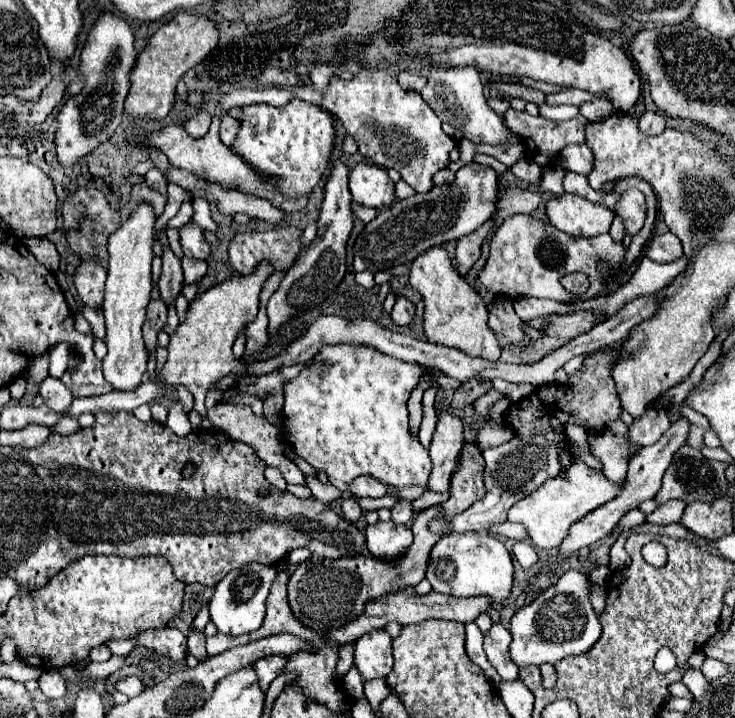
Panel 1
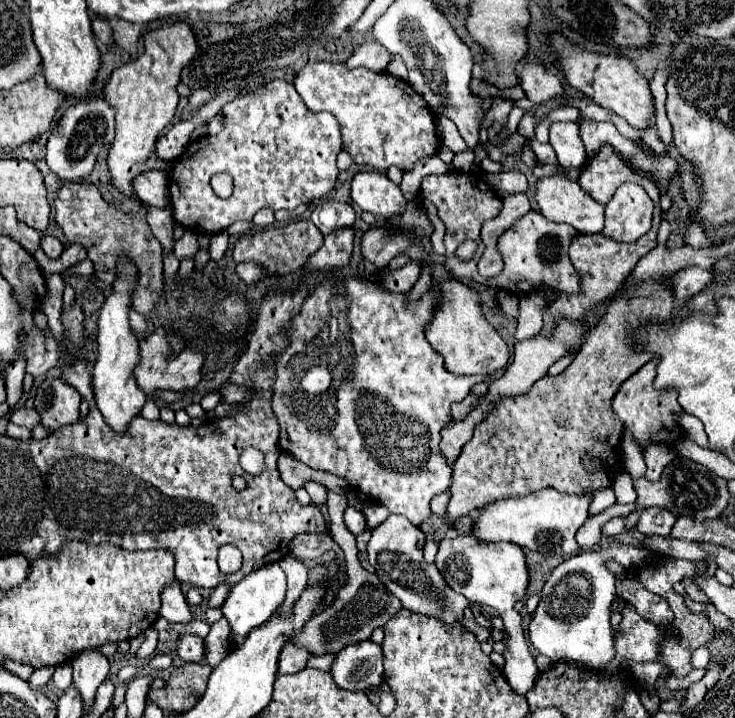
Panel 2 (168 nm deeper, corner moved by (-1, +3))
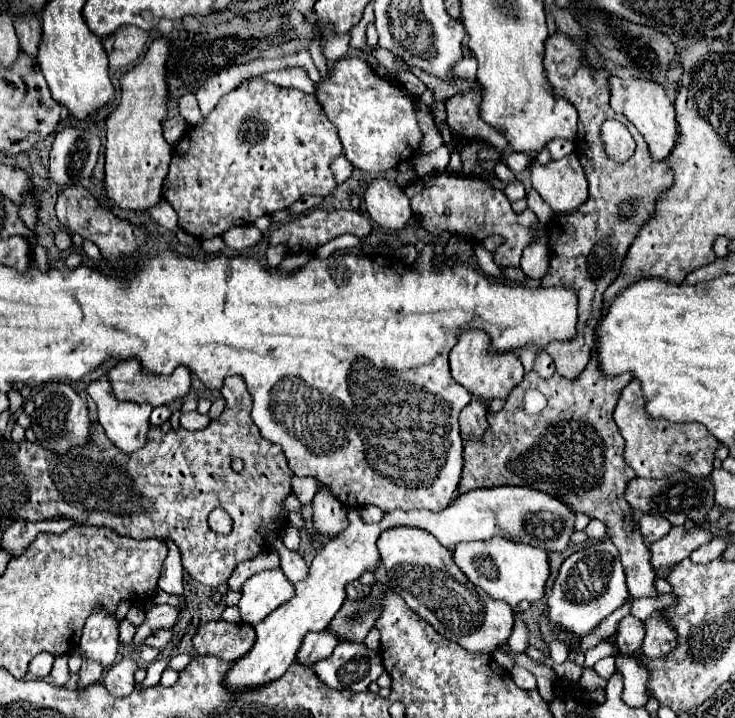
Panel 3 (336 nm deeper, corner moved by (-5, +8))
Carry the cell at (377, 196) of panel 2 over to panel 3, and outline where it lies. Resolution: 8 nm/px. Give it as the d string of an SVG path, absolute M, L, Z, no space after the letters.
M377 178L367 186L365 204L369 216L389 230L399 230L413 218L409 198L395 182L385 178Z

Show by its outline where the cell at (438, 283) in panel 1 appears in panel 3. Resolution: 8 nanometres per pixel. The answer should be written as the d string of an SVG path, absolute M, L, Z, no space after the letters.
M463 332L457 340L457 346L451 350L451 374L455 382L459 382L469 394L483 402L491 402L495 398L507 400L511 390L523 380L523 364L517 354L507 352L505 356L493 356L489 350L489 336L485 332Z

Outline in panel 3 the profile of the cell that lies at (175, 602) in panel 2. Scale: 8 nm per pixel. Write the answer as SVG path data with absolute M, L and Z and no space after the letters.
M167 540L165 542L169 552L167 552L167 558L163 562L163 570L161 570L161 576L159 576L159 588L165 590L167 594L183 594L183 586L181 586L181 572L183 572L183 566L181 566L181 552L177 548L177 544L173 544L173 540Z

